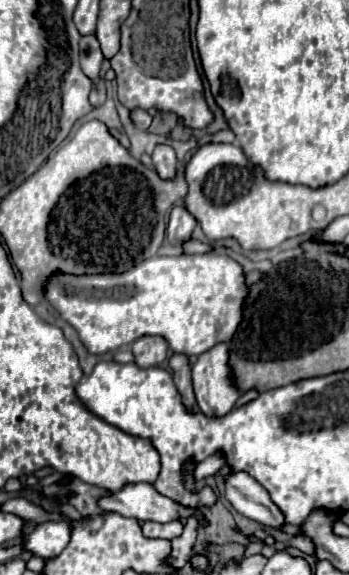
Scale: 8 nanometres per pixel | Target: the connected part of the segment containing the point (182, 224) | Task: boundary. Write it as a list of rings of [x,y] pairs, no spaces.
[[[174,206],[172,212],[170,212],[170,222],[168,222],[168,240],[170,240],[170,244],[180,246],[184,240],[188,240],[194,226],[196,226],[194,216],[184,206]]]

